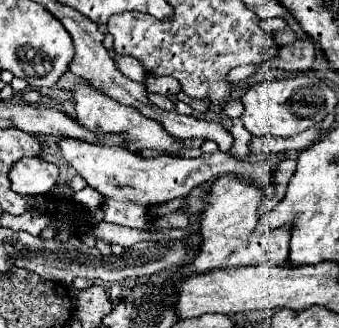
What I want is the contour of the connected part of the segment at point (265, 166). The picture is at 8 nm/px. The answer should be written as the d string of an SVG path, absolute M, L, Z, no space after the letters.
M71 137L57 139L57 147L63 155L63 159L81 175L85 181L97 189L103 197L113 197L117 201L133 201L139 205L159 205L165 201L171 201L175 197L189 195L195 187L207 183L209 179L237 173L243 179L251 179L263 187L273 185L273 169L277 167L279 159L267 161L237 161L233 155L215 151L215 153L203 153L197 159L185 159L185 157L171 157L161 155L155 159L145 159L139 153L125 151L123 147L109 147L109 145L93 145L87 141L77 141Z

